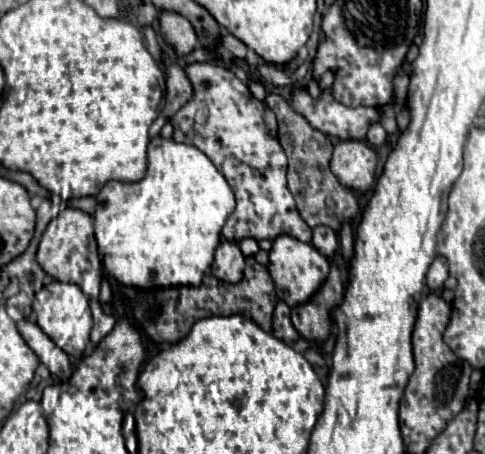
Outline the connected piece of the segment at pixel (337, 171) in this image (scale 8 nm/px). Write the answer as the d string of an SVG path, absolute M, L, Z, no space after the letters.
M338 141L330 161L332 173L344 183L344 187L354 191L368 191L374 183L378 157L374 149L364 141Z

